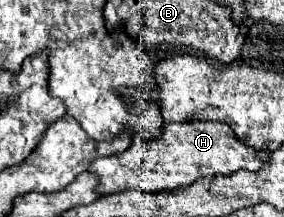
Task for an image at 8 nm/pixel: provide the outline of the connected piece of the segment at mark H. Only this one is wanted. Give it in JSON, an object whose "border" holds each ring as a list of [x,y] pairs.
{"border":[[[170,122],[162,126],[162,134],[154,140],[138,138],[126,152],[96,158],[88,172],[98,176],[96,192],[106,196],[122,188],[138,188],[144,192],[164,192],[188,186],[198,178],[214,178],[216,174],[234,174],[238,170],[258,170],[262,164],[254,160],[254,148],[242,144],[232,128],[222,122]]]}

